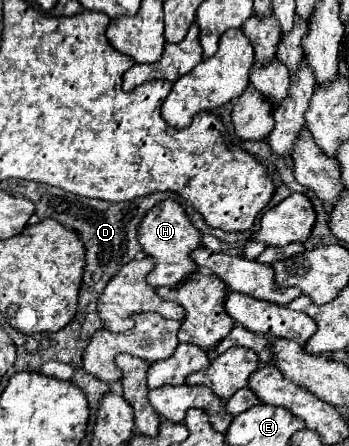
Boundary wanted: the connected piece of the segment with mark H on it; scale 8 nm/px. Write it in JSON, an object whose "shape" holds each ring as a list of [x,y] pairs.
{"shape":[[[164,200],[156,204],[140,222],[138,228],[138,242],[146,256],[154,260],[154,268],[148,272],[150,286],[174,286],[184,280],[188,274],[194,272],[196,264],[190,258],[190,252],[198,246],[200,248],[200,232],[190,224],[184,208],[174,200]]]}

